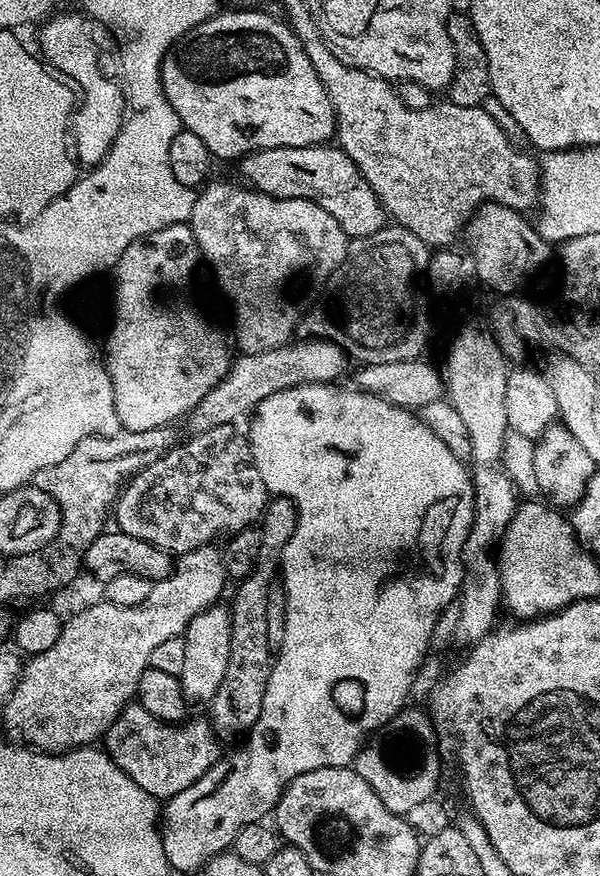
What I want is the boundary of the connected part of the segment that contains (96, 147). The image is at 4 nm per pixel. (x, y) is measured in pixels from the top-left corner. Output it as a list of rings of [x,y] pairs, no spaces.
[[[79,10],[64,11],[48,16],[39,25],[38,52],[65,80],[72,81],[78,93],[78,103],[72,113],[72,145],[76,148],[76,159],[81,165],[95,166],[104,161],[124,125],[124,90],[96,65],[100,60],[100,44],[96,39],[100,36],[101,25]]]

